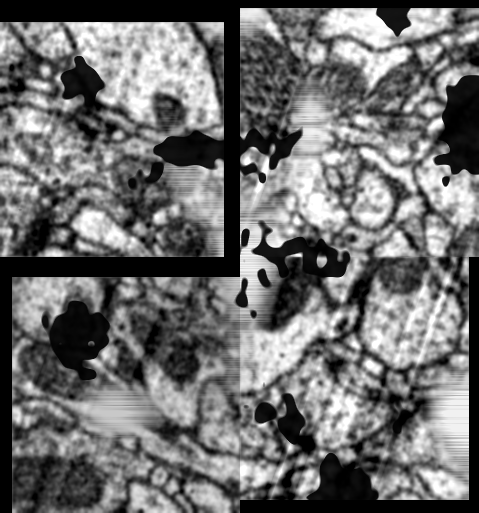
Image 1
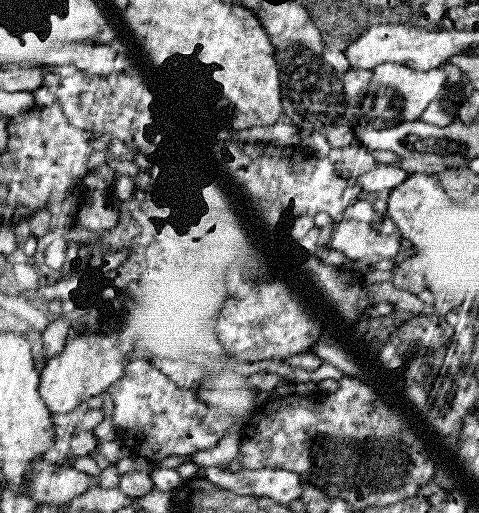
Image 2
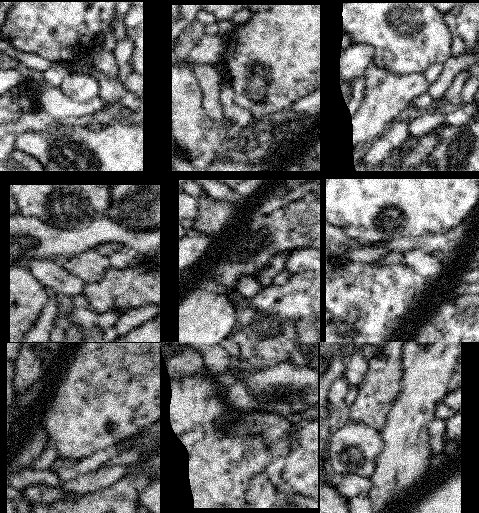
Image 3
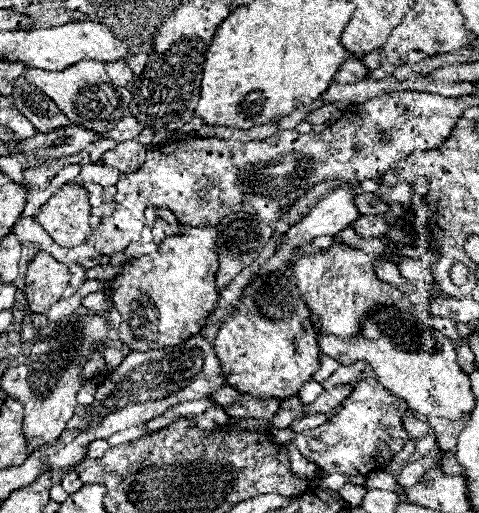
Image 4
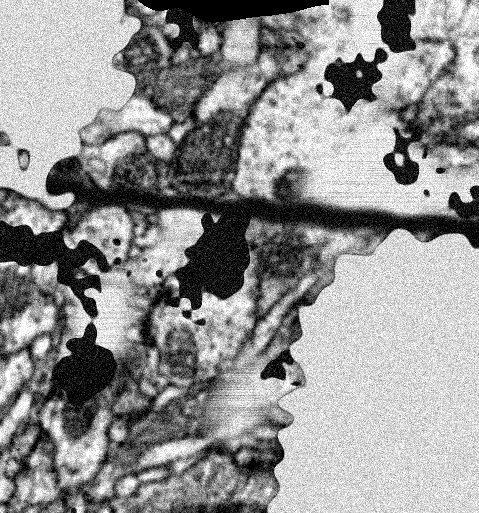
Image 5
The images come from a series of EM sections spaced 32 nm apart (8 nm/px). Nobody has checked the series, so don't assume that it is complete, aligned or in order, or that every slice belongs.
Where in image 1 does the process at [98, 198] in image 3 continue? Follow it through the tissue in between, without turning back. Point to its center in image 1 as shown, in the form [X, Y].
[316, 52]

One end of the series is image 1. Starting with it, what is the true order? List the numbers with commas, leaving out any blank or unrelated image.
1, 4, 5, 2, 3

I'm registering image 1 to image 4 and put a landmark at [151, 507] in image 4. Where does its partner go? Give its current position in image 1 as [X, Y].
[81, 502]

